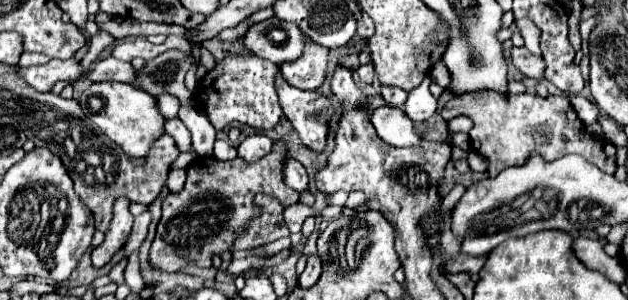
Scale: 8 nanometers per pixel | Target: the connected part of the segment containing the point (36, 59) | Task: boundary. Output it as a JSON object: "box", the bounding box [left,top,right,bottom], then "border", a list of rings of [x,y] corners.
{"box":[19,53,51,67],"border":[[[23,53],[21,55],[21,61],[19,61],[19,67],[31,67],[31,65],[45,65],[49,63],[51,57],[47,55],[41,55],[41,53]]]}

